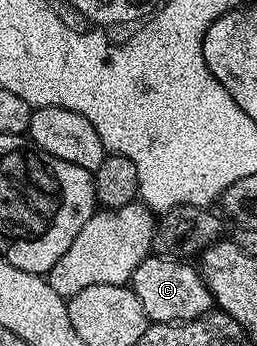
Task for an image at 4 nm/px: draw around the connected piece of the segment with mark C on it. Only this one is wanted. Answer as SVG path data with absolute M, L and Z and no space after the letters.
M148 256L141 260L141 264L137 264L129 285L137 300L141 300L141 308L145 308L145 316L152 323L191 322L204 314L210 314L213 309L213 299L206 280L187 260Z

